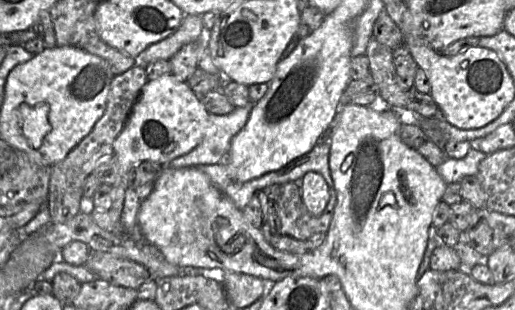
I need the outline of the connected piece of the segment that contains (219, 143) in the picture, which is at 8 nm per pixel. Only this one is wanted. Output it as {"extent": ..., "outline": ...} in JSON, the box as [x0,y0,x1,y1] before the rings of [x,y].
{"extent":[167,102,254,168],"outline":[[[250,102],[228,115],[209,113],[208,132],[201,143],[189,153],[173,159],[167,166],[183,168],[224,162],[234,136],[246,125],[253,106],[254,103]]]}

